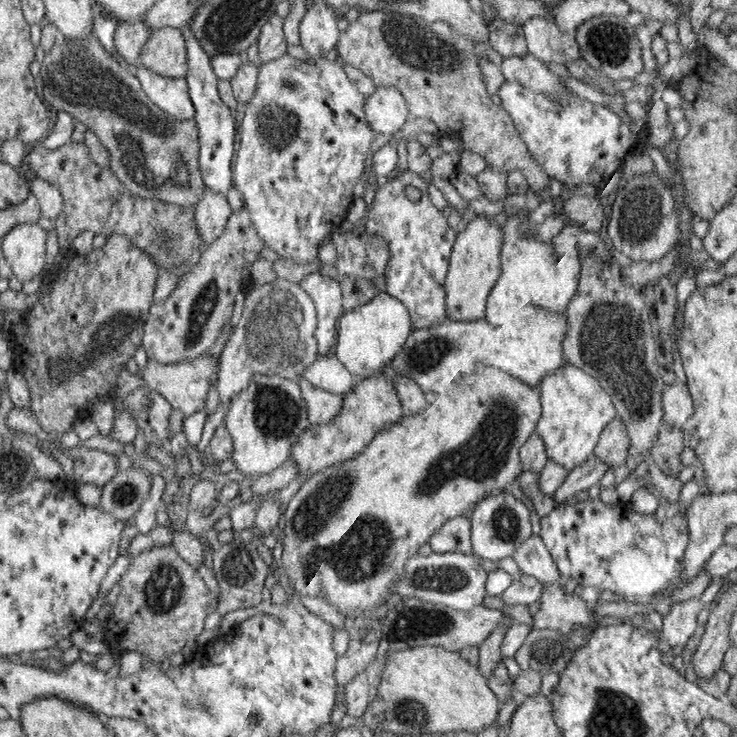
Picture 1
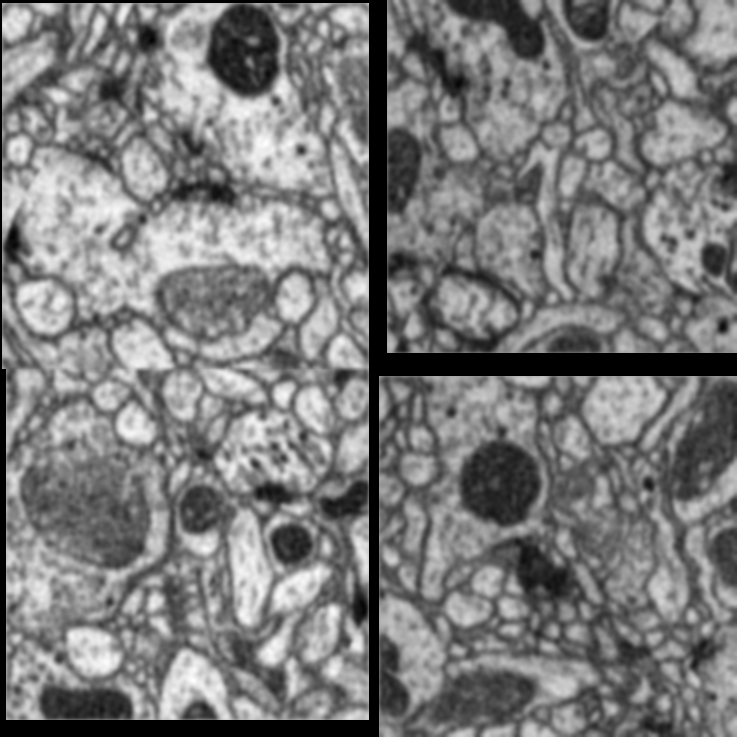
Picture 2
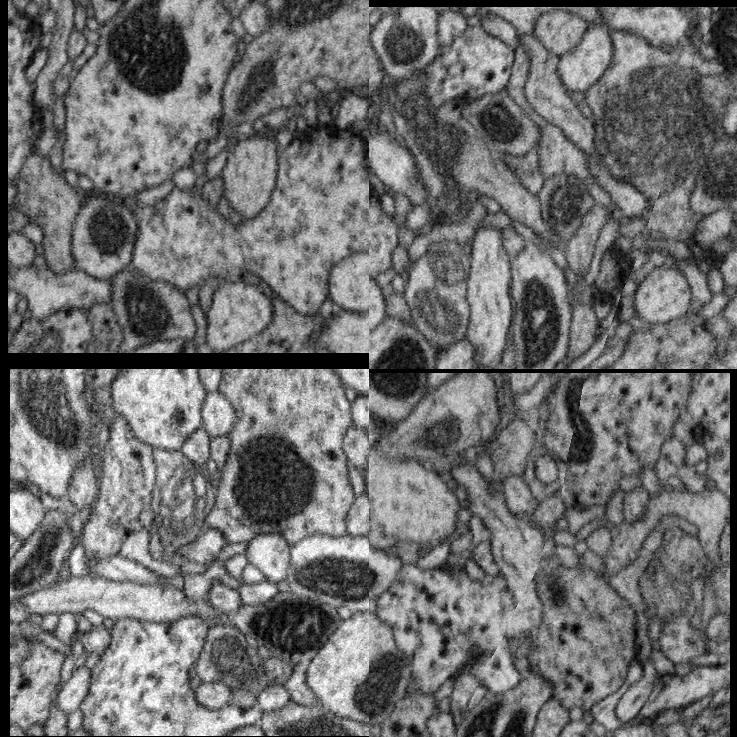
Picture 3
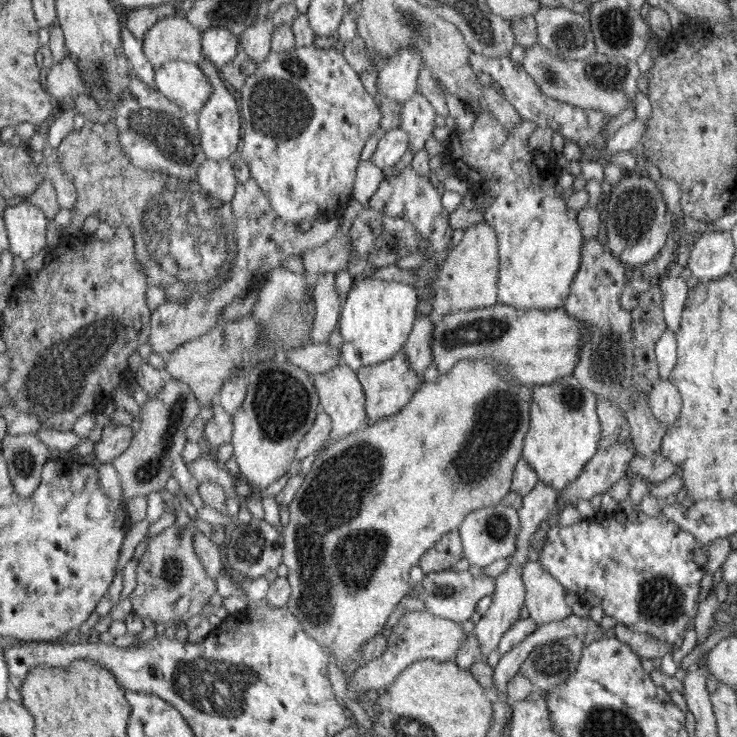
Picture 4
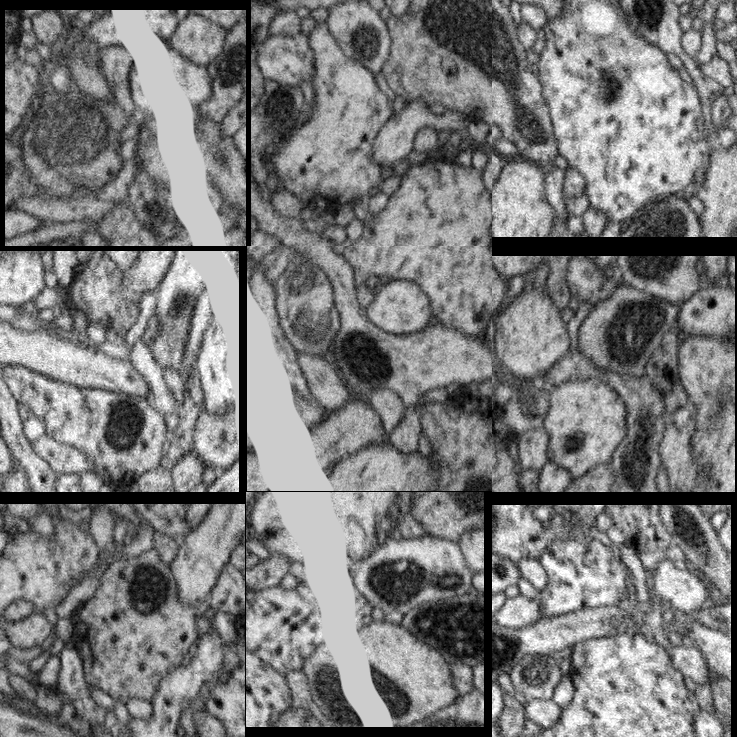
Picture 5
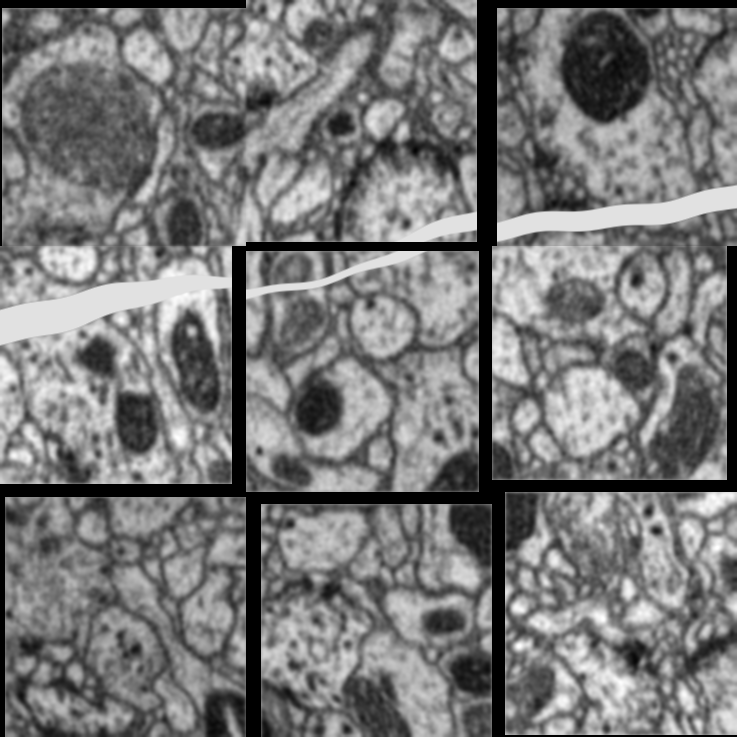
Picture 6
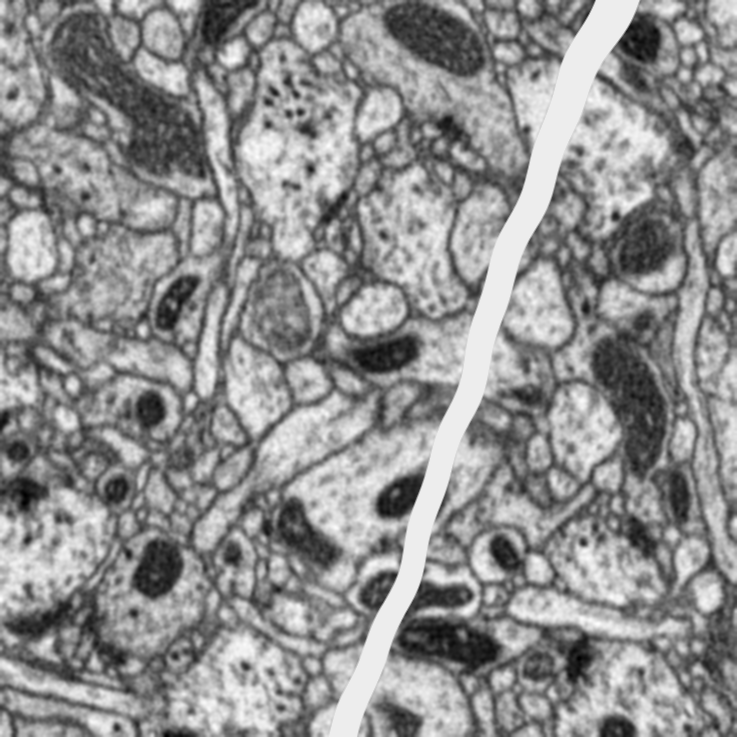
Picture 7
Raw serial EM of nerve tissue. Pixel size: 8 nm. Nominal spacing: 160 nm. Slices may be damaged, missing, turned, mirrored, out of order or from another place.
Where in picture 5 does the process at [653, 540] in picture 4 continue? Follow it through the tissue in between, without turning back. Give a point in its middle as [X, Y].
[584, 576]

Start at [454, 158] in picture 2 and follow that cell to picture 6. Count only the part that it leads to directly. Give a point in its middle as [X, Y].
[91, 527]

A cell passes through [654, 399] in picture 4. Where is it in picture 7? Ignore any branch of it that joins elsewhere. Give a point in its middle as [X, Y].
[681, 446]

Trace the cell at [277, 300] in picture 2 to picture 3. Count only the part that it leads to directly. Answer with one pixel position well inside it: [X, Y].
[105, 234]

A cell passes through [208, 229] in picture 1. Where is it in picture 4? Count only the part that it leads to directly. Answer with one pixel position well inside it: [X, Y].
[216, 176]

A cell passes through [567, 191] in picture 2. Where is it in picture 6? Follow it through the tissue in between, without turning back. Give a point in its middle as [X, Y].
[182, 571]

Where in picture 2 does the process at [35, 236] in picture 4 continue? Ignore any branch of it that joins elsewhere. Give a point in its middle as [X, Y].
[95, 655]

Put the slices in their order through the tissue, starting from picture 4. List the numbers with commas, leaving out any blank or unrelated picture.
4, 1, 7, 5, 3, 6, 2

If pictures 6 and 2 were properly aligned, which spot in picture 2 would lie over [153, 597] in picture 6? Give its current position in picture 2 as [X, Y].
[543, 182]

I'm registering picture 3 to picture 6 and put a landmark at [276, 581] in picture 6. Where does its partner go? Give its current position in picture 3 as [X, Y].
[475, 555]

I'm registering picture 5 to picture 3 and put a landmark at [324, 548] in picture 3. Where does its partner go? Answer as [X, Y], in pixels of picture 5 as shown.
[428, 551]

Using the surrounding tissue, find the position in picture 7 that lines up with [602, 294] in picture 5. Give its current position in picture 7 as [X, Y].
[597, 296]

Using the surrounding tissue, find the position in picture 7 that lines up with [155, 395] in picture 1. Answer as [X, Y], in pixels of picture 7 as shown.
[156, 379]

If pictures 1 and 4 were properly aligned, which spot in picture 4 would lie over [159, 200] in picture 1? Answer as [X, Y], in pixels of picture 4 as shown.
[167, 187]

